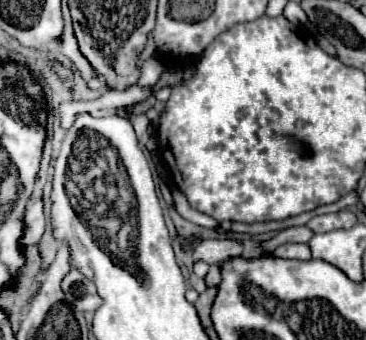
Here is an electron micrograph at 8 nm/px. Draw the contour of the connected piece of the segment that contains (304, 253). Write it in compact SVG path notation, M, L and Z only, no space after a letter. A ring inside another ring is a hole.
M284 243L274 249L274 255L286 259L310 259L310 247L306 243Z

